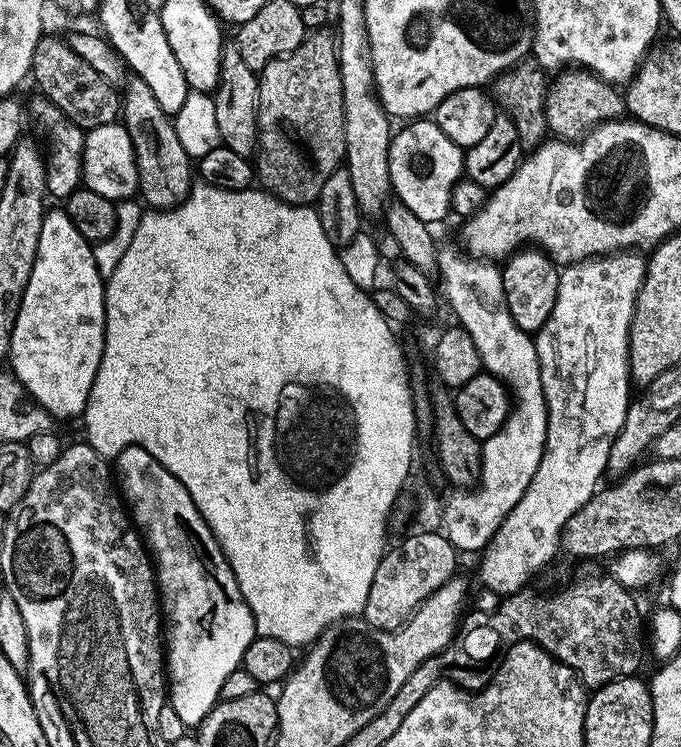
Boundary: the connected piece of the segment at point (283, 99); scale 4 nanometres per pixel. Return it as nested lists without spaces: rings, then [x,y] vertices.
[[[313,31],[291,53],[270,61],[258,79],[255,179],[263,191],[287,204],[315,205],[326,178],[346,160],[342,74],[335,35]]]

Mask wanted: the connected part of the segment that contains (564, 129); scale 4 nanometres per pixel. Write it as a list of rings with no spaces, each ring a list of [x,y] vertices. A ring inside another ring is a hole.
[[[564,70],[555,79],[549,83],[546,98],[546,122],[553,137],[579,142],[600,124],[625,115],[623,95],[601,76],[587,70]]]

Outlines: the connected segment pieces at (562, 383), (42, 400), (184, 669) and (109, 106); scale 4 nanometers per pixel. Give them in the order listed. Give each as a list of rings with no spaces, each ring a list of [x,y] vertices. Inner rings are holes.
[[[629,250],[581,260],[576,264],[565,265],[560,271],[554,310],[550,310],[550,318],[546,318],[534,336],[548,411],[548,433],[542,462],[538,462],[538,470],[534,470],[534,478],[530,486],[526,486],[526,494],[522,494],[510,514],[504,517],[500,529],[479,557],[480,580],[490,591],[497,592],[497,597],[503,598],[521,591],[527,585],[524,583],[535,572],[555,558],[556,551],[559,553],[562,548],[566,522],[574,518],[574,514],[578,514],[586,502],[590,502],[590,498],[601,487],[600,479],[605,479],[610,448],[623,428],[623,419],[626,418],[630,403],[628,335],[646,268],[647,259],[641,253]]]
[[[62,210],[45,211],[42,234],[38,234],[34,270],[30,270],[30,282],[26,282],[26,294],[14,322],[8,356],[12,360],[11,375],[20,381],[29,397],[41,404],[57,421],[68,420],[71,416],[83,417],[88,404],[104,353],[105,283],[106,280],[100,276],[95,265],[93,245],[82,238],[82,234],[78,234],[74,222],[70,222]]]
[[[129,446],[120,449],[119,456],[115,457],[114,476],[135,527],[154,553],[158,596],[166,621],[167,703],[174,706],[174,711],[185,726],[198,726],[220,700],[222,684],[231,672],[243,665],[246,650],[257,637],[252,611],[250,606],[246,606],[230,562],[225,558],[210,526],[202,518],[198,506],[194,506],[194,498],[190,498],[186,486],[182,486],[182,482],[178,482],[170,470],[163,468],[144,448]]]
[[[41,35],[34,46],[31,79],[41,88],[43,95],[62,110],[65,118],[85,130],[117,123],[122,112],[122,96],[119,91],[90,62],[82,62],[69,46],[67,39]]]

